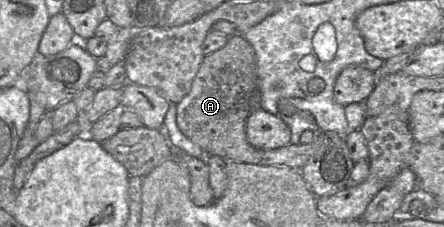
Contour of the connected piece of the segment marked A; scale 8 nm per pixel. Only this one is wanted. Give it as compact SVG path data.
M236 33L229 37L223 48L204 57L190 92L176 105L177 126L184 136L204 151L205 155L216 155L228 162L288 166L301 170L318 151L318 143L321 145L322 132L319 132L314 140L308 144L289 144L272 150L261 150L253 147L247 140L246 122L253 110L256 92L258 92L258 75L255 50L244 35Z

